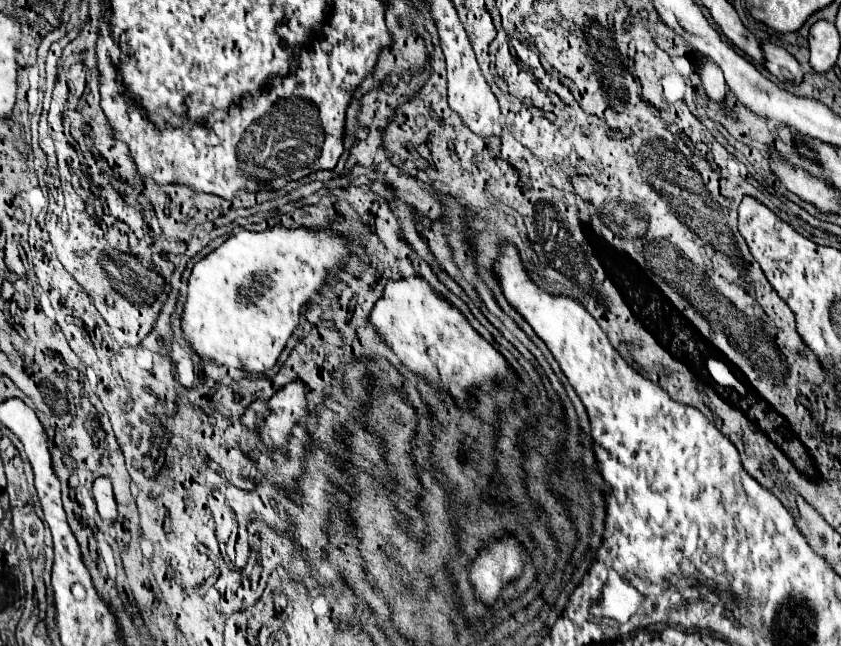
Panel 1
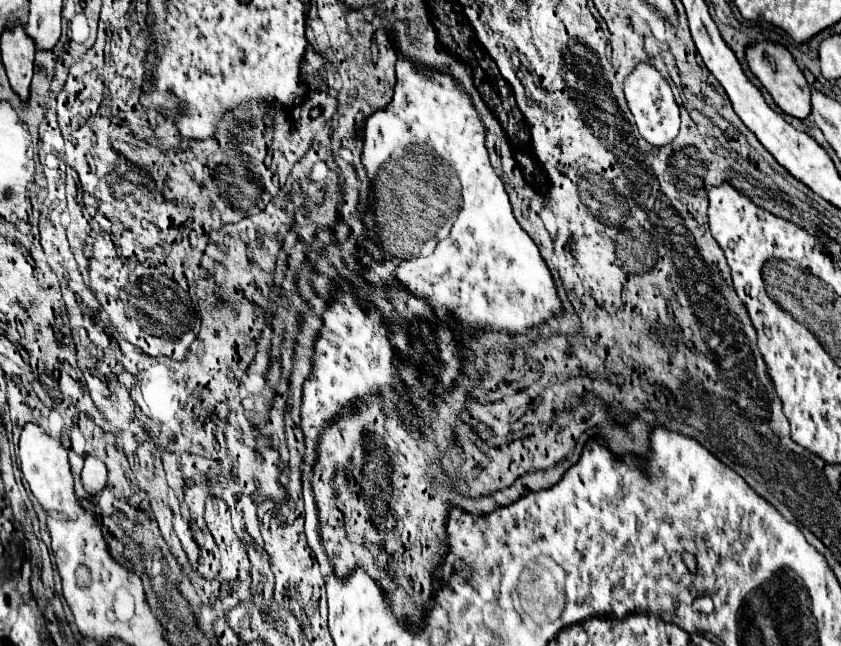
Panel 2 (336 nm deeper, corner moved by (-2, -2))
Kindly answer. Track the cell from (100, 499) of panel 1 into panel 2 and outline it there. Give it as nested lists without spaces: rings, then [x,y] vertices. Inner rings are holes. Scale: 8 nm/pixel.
[[[88,452],[86,458],[84,458],[82,482],[84,482],[86,492],[90,492],[92,496],[106,486],[106,466],[104,466],[104,462],[102,462],[96,454],[92,454],[92,452]]]

